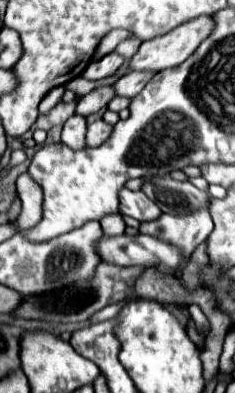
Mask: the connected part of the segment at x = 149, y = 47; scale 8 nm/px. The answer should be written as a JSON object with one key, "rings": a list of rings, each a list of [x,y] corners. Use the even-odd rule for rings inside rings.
{"rings":[[[199,16],[195,20],[189,20],[187,24],[181,24],[159,38],[145,40],[139,46],[137,54],[127,60],[129,70],[161,72],[165,68],[177,66],[185,62],[191,52],[195,52],[195,48],[201,44],[201,40],[209,34],[211,16]]]}

